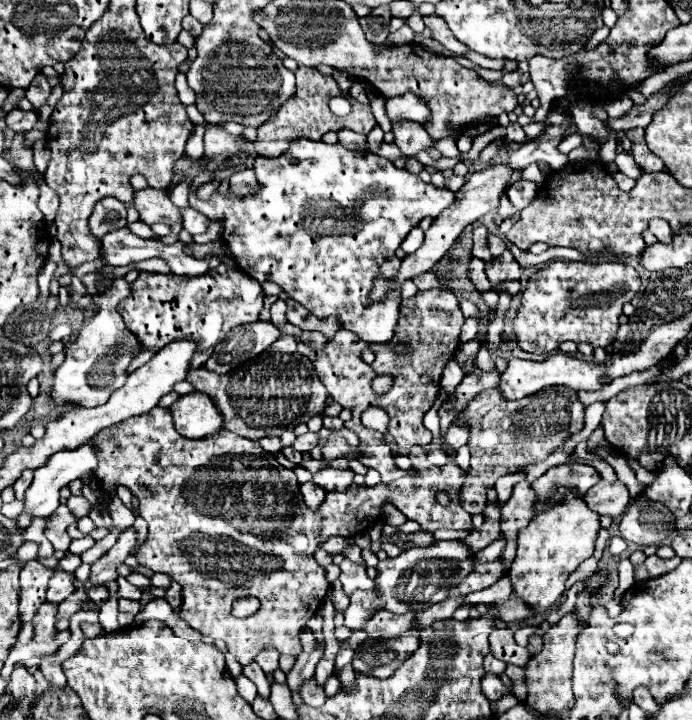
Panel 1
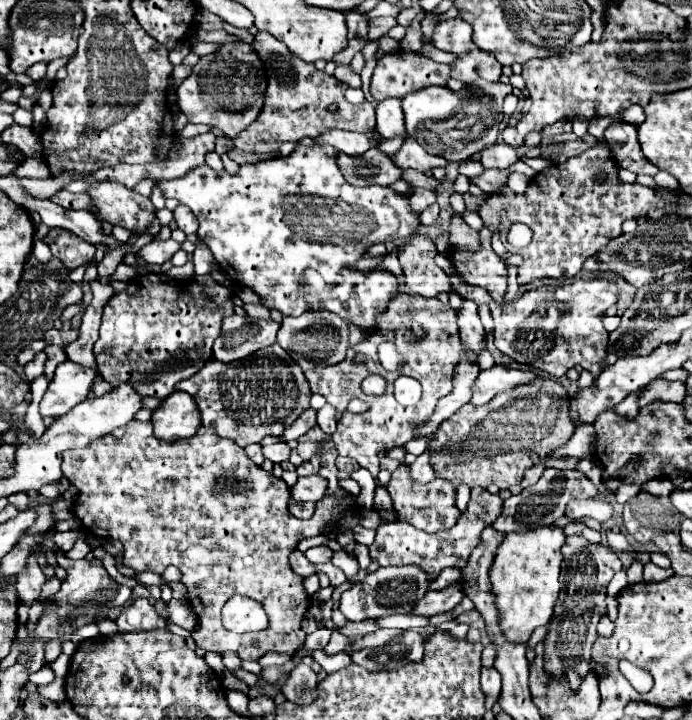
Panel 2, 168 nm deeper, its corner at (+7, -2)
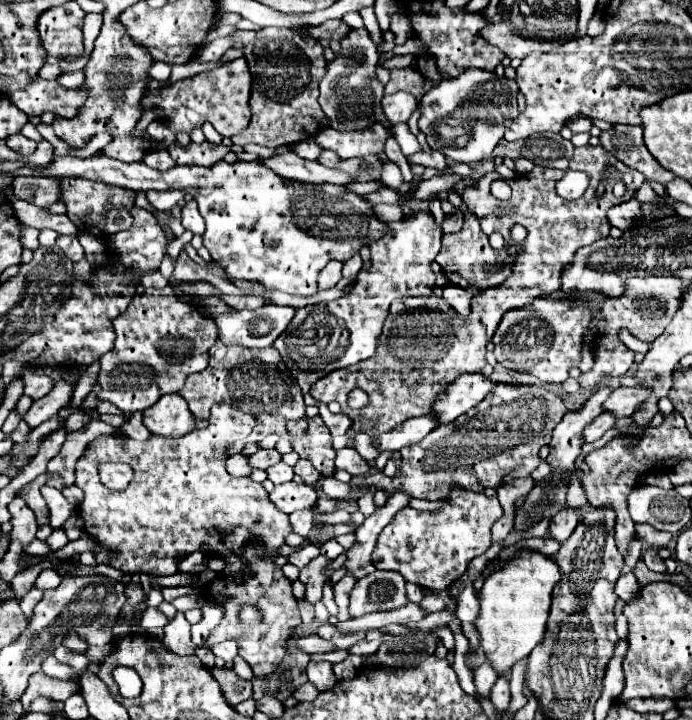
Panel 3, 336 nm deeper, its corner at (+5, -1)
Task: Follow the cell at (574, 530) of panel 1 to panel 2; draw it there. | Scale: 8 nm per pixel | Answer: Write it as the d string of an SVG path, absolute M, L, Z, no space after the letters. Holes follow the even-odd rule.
M543 526L541 530L533 530L529 534L509 534L509 538L505 538L497 548L489 568L489 582L499 612L499 628L507 642L523 644L535 628L549 624L561 588L557 576L561 572L563 544L565 534L561 528Z

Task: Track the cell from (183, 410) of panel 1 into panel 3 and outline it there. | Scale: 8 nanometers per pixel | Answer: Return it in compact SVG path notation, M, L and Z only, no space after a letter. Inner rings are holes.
M179 393L163 395L155 405L143 411L143 423L153 435L181 437L195 429L195 421L187 409L187 401Z

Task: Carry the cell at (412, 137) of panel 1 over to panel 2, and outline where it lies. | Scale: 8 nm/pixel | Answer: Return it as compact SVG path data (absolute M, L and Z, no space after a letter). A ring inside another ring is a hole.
M387 98L385 102L379 102L375 114L377 114L377 132L383 138L395 138L399 134L405 134L403 110L399 98Z

